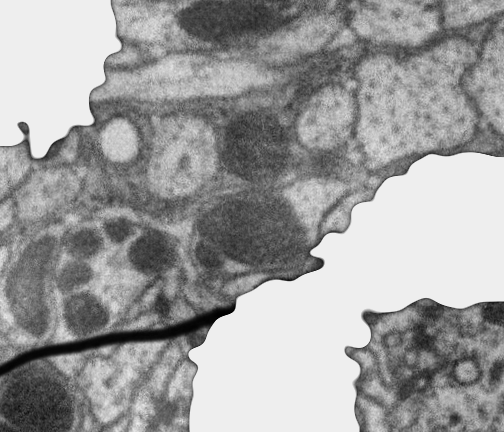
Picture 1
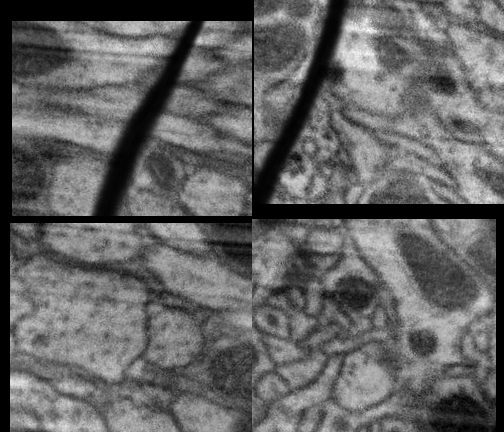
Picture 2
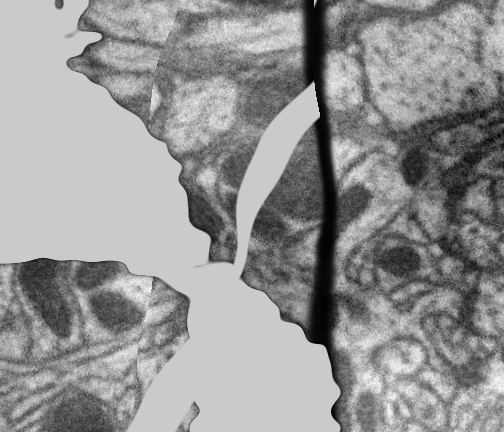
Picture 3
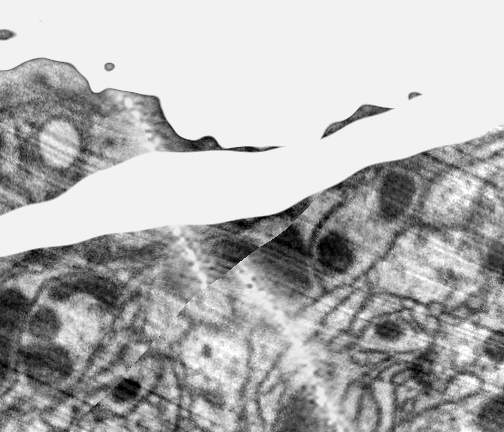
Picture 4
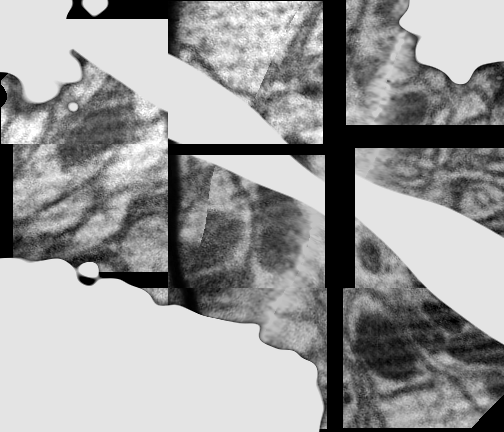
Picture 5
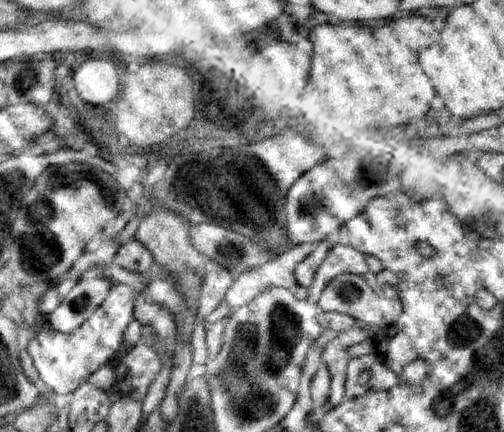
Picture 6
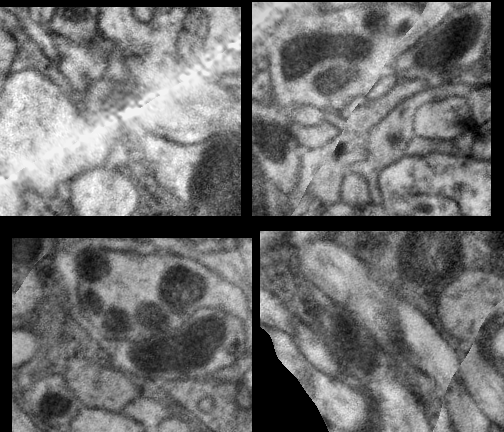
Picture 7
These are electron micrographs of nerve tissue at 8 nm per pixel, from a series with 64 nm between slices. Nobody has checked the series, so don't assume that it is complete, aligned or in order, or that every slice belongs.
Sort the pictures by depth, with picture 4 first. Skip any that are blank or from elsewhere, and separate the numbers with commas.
4, 6, 7, 1, 3, 5, 2

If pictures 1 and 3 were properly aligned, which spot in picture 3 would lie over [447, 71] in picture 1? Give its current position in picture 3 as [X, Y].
[454, 34]

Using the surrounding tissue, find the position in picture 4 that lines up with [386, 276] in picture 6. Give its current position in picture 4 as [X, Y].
[418, 310]

